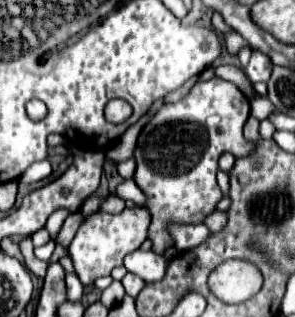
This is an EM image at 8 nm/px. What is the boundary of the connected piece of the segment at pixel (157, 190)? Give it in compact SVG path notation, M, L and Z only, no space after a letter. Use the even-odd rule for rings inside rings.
M214 77L196 83L180 101L166 103L142 127L134 149L134 181L148 197L146 207L152 215L148 237L152 239L152 251L162 253L172 245L164 229L168 221L202 223L204 217L214 211L216 203L222 199L222 191L216 183L220 153L232 151L234 157L242 157L252 151L252 145L242 135L248 117L250 101L246 95L234 83Z

